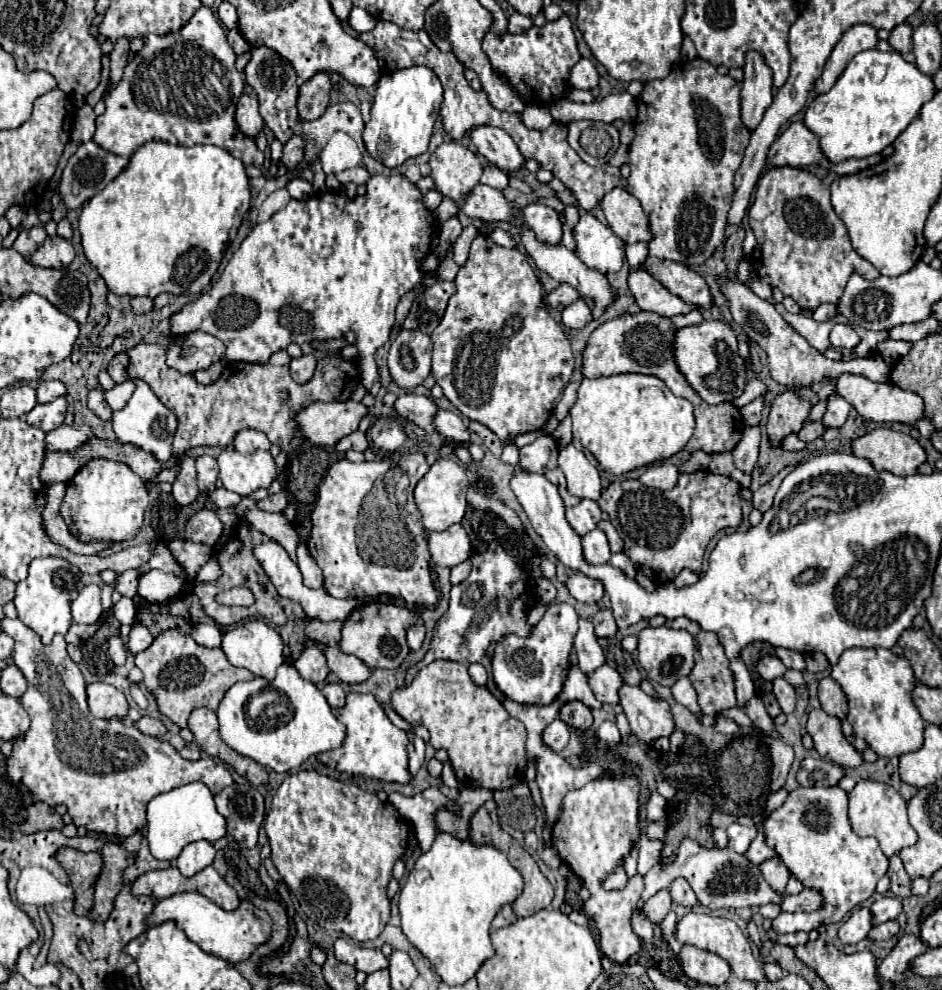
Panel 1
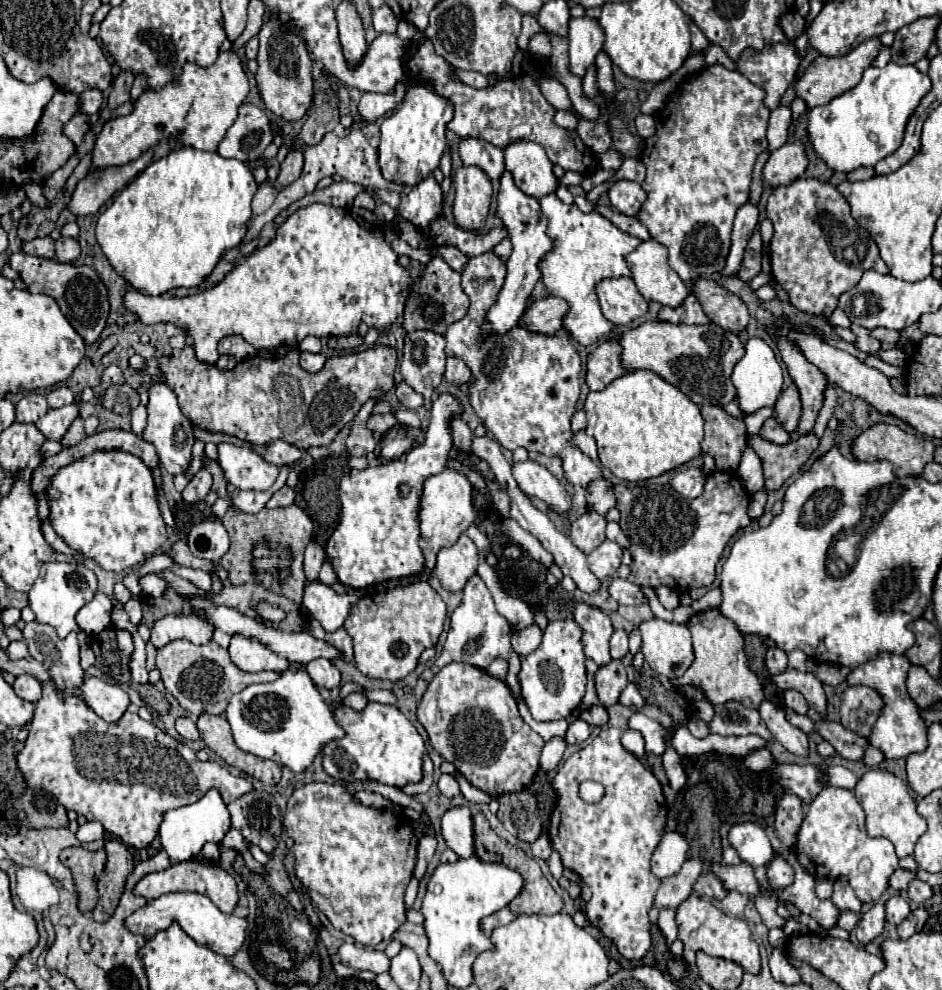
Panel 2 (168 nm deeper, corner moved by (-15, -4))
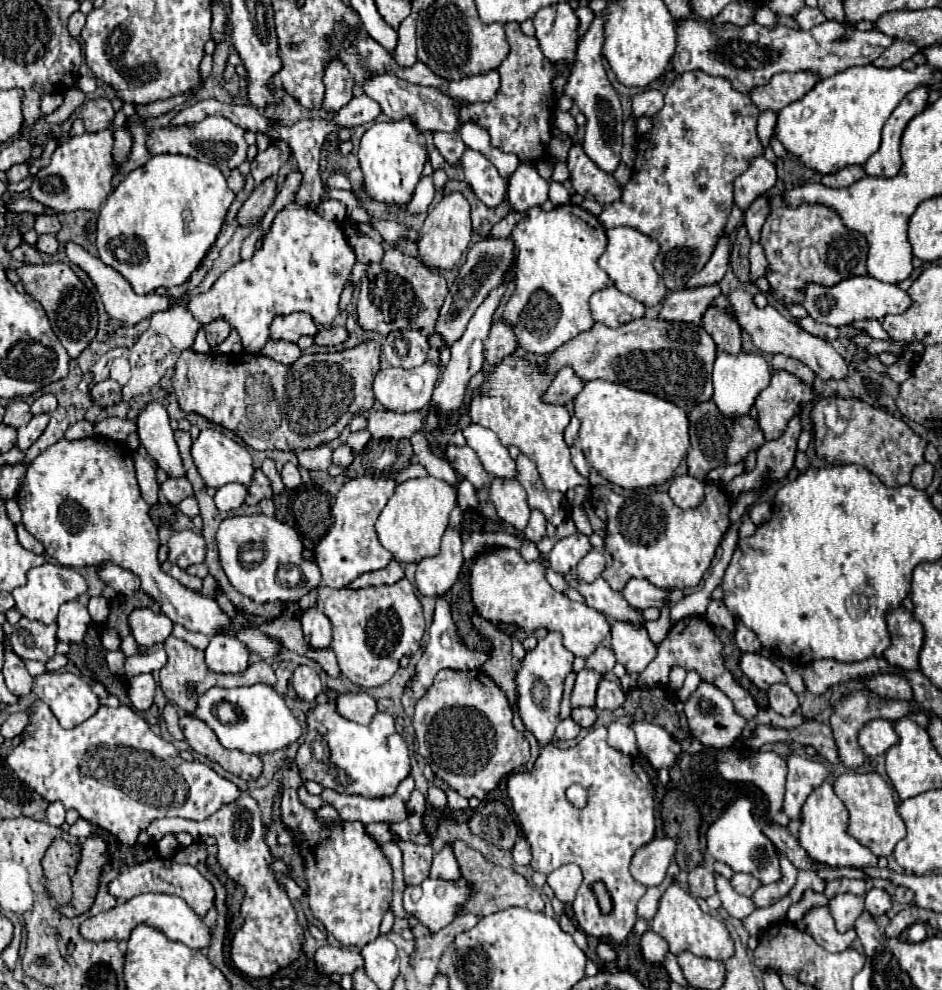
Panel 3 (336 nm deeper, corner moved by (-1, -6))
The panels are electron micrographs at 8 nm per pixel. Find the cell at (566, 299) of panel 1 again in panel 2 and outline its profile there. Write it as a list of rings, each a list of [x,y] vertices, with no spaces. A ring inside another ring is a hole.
[[[548,296],[544,300],[526,306],[520,318],[520,326],[536,334],[554,334],[562,328],[562,316],[566,310],[568,304],[564,304],[564,300],[556,296]]]

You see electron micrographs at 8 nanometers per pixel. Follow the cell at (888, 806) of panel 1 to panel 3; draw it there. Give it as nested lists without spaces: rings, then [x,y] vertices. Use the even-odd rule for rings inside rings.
[[[846,772],[836,778],[834,792],[850,812],[850,824],[848,824],[850,836],[856,838],[860,844],[868,846],[876,856],[890,856],[898,840],[906,836],[906,824],[898,814],[898,806],[894,802],[890,786],[876,772],[866,772],[866,774]]]

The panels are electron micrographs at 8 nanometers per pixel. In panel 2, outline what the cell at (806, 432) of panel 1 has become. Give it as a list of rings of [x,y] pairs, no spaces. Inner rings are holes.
[[[814,434],[802,436],[796,442],[790,442],[786,446],[778,446],[772,442],[766,442],[760,436],[752,436],[752,448],[756,448],[756,454],[762,458],[764,464],[764,488],[768,492],[778,490],[792,474],[796,474],[802,464],[810,458],[810,454],[818,448],[818,438]]]

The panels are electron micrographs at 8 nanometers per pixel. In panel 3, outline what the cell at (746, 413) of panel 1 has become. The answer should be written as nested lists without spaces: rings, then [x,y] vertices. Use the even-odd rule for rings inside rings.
[[[712,400],[702,402],[694,406],[694,410],[688,414],[690,420],[690,452],[688,452],[688,474],[704,480],[710,470],[722,466],[722,464],[736,464],[742,458],[746,458],[746,452],[758,450],[766,438],[760,430],[758,422],[750,416],[742,416],[734,422],[726,420],[720,410],[714,406]]]

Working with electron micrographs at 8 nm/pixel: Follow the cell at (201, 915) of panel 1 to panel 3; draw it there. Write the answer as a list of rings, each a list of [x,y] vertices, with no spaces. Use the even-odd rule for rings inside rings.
[[[140,894],[140,896],[134,896],[132,900],[128,900],[124,904],[118,904],[108,912],[100,912],[100,914],[88,918],[80,926],[80,934],[86,940],[92,940],[92,942],[128,940],[130,932],[138,924],[152,926],[152,928],[160,930],[162,934],[166,934],[170,940],[184,942],[186,946],[190,946],[194,950],[208,948],[210,942],[212,942],[212,930],[204,924],[204,920],[198,914],[194,914],[194,910],[190,910],[190,906],[182,898],[172,896],[172,894]]]

